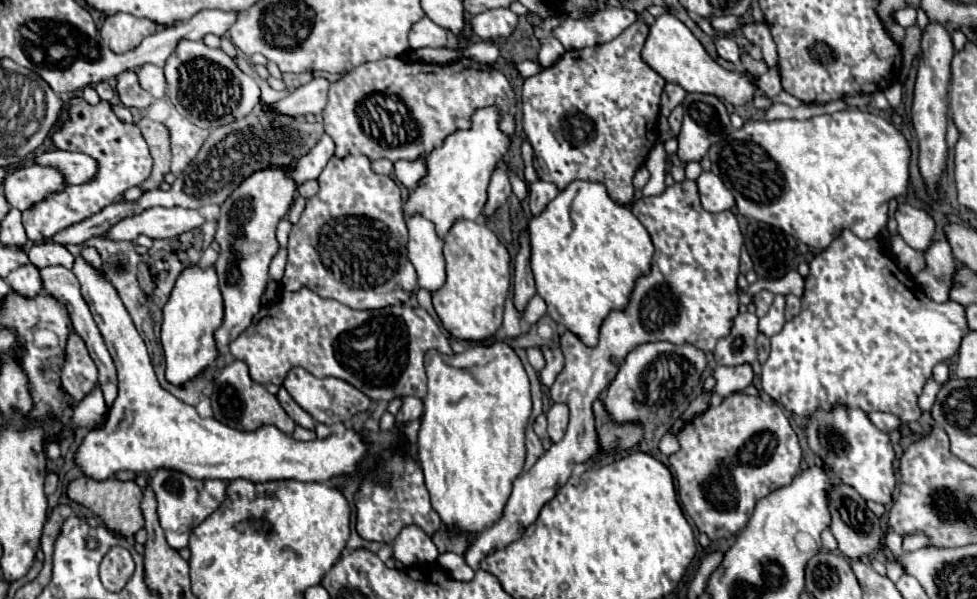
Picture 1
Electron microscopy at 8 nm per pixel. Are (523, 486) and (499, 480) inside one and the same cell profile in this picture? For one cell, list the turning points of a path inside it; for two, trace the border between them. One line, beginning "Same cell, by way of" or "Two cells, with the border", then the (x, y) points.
Two cells, with the border (477, 536), (483, 533), (484, 529), (489, 529), (501, 521), (503, 510), (512, 492), (513, 482), (524, 471)

